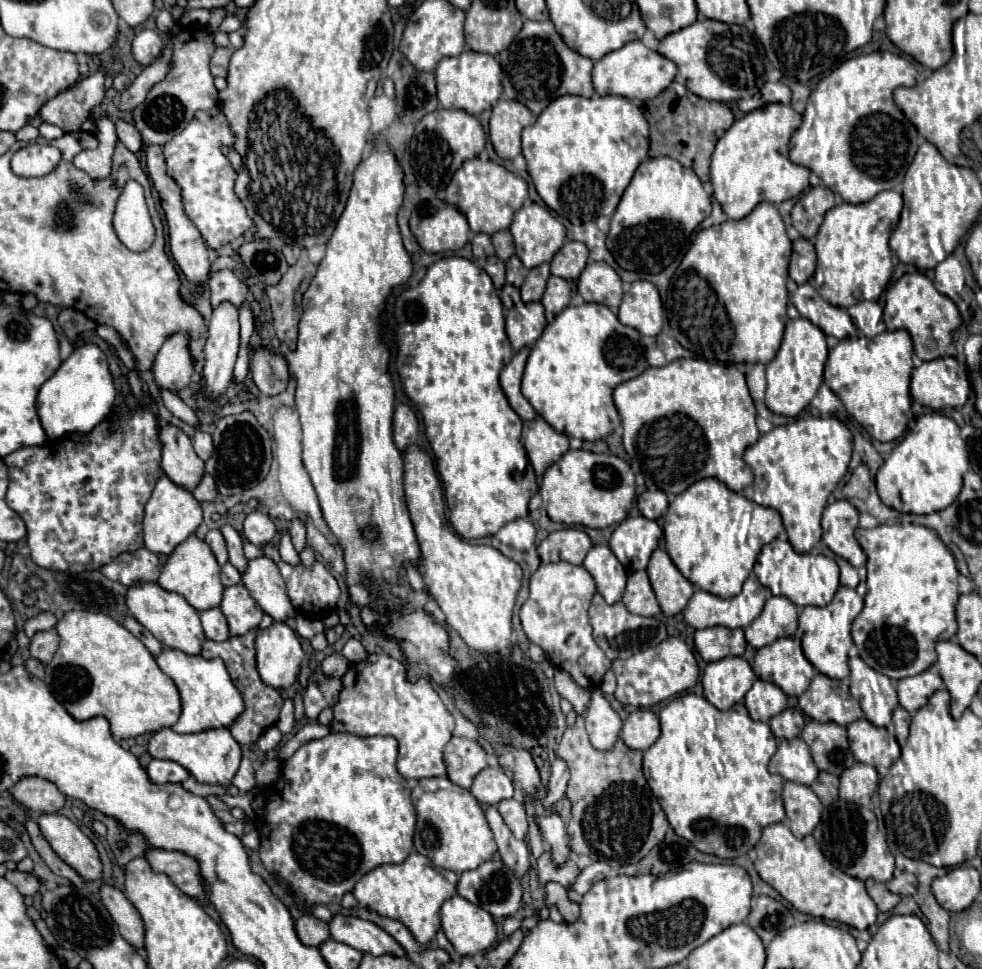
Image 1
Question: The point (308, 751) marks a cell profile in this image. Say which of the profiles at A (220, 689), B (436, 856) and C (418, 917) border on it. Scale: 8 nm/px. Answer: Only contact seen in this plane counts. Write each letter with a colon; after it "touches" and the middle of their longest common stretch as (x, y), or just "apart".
A: apart
B: touches (416, 817)
C: touches (379, 866)

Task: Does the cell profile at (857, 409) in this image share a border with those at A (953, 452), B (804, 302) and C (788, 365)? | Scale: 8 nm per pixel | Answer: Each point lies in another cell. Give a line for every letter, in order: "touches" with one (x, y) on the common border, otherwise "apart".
A: touches (905, 431)
B: touches (848, 337)
C: touches (824, 366)

